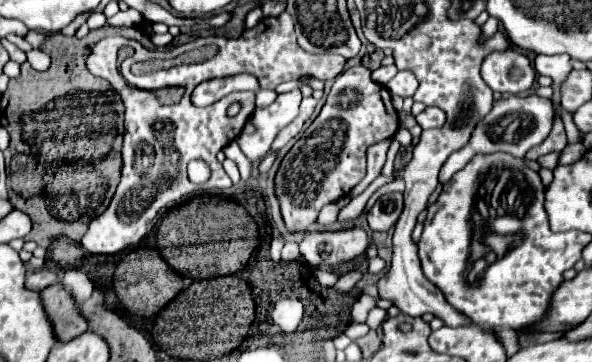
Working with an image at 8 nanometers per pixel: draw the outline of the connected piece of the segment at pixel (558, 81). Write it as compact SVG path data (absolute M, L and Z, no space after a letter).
M539 54L539 56L535 58L535 70L537 70L537 74L551 78L551 87L554 92L551 100L554 105L559 106L561 104L561 84L563 84L563 80L569 76L569 72L573 70L571 58L569 58L567 54L557 54L557 56Z

